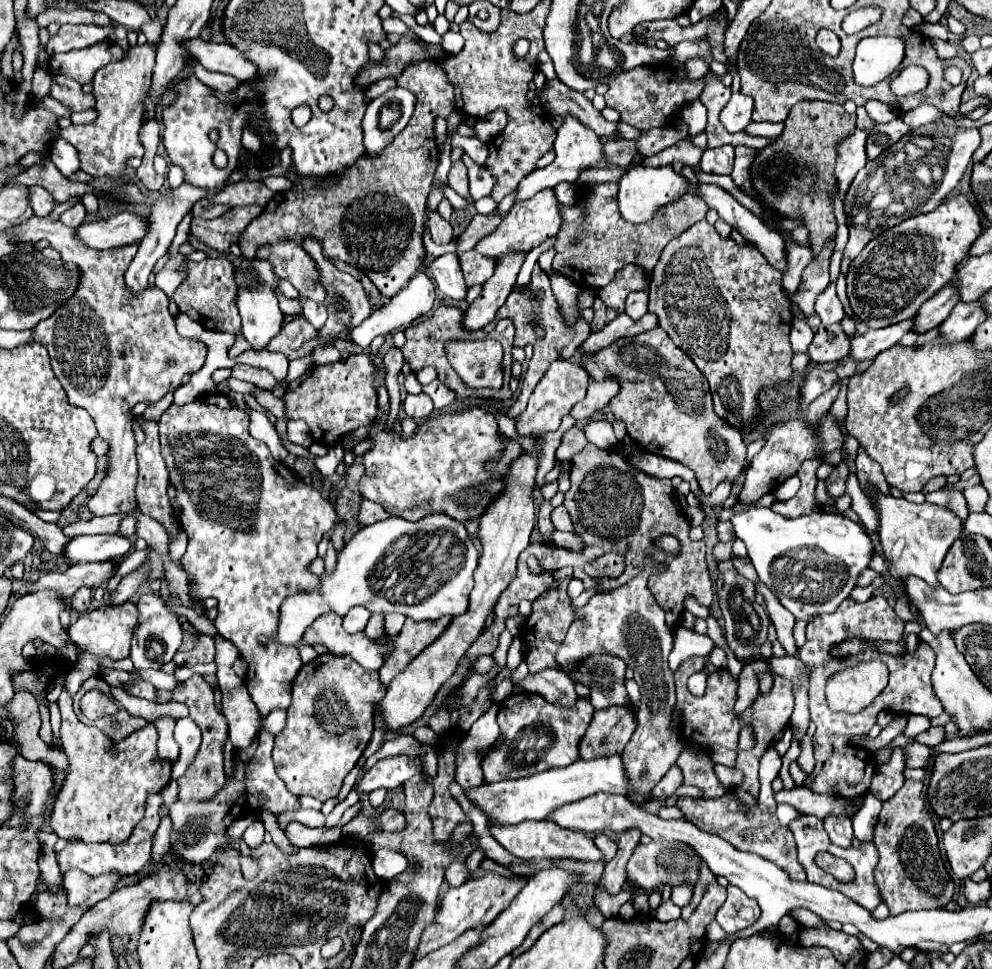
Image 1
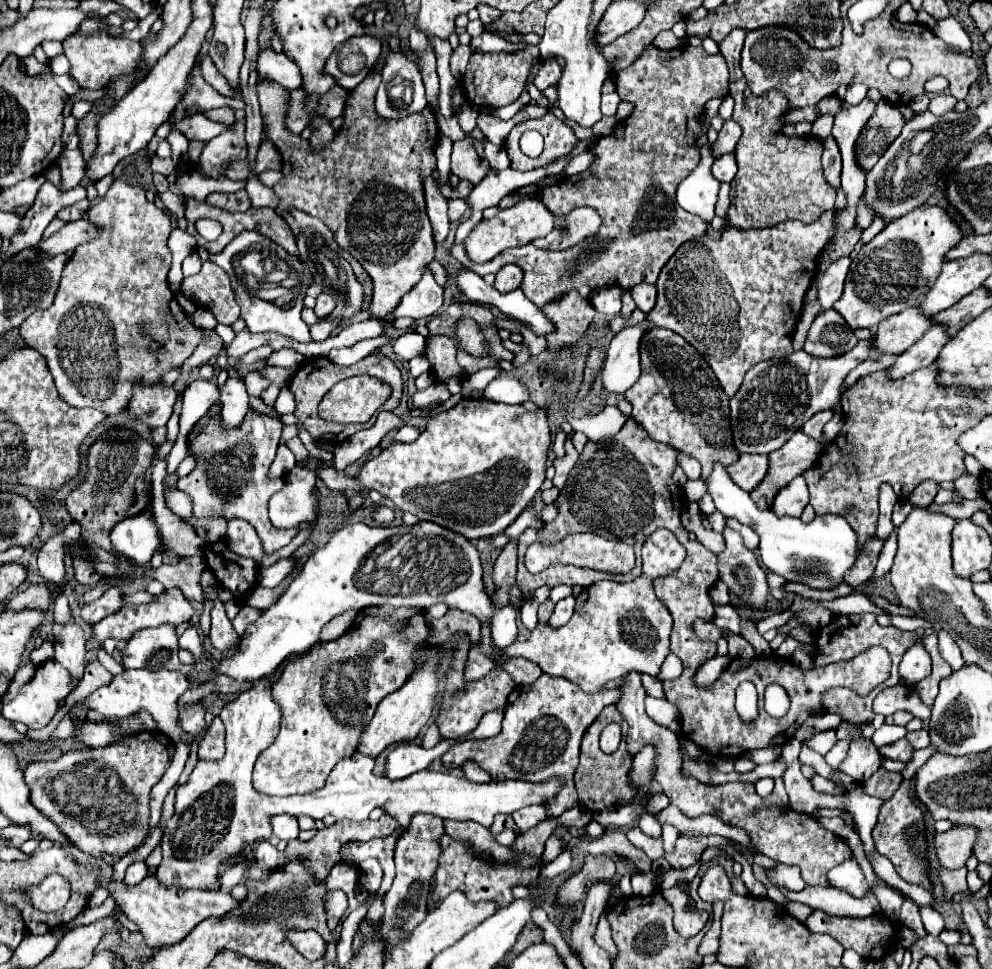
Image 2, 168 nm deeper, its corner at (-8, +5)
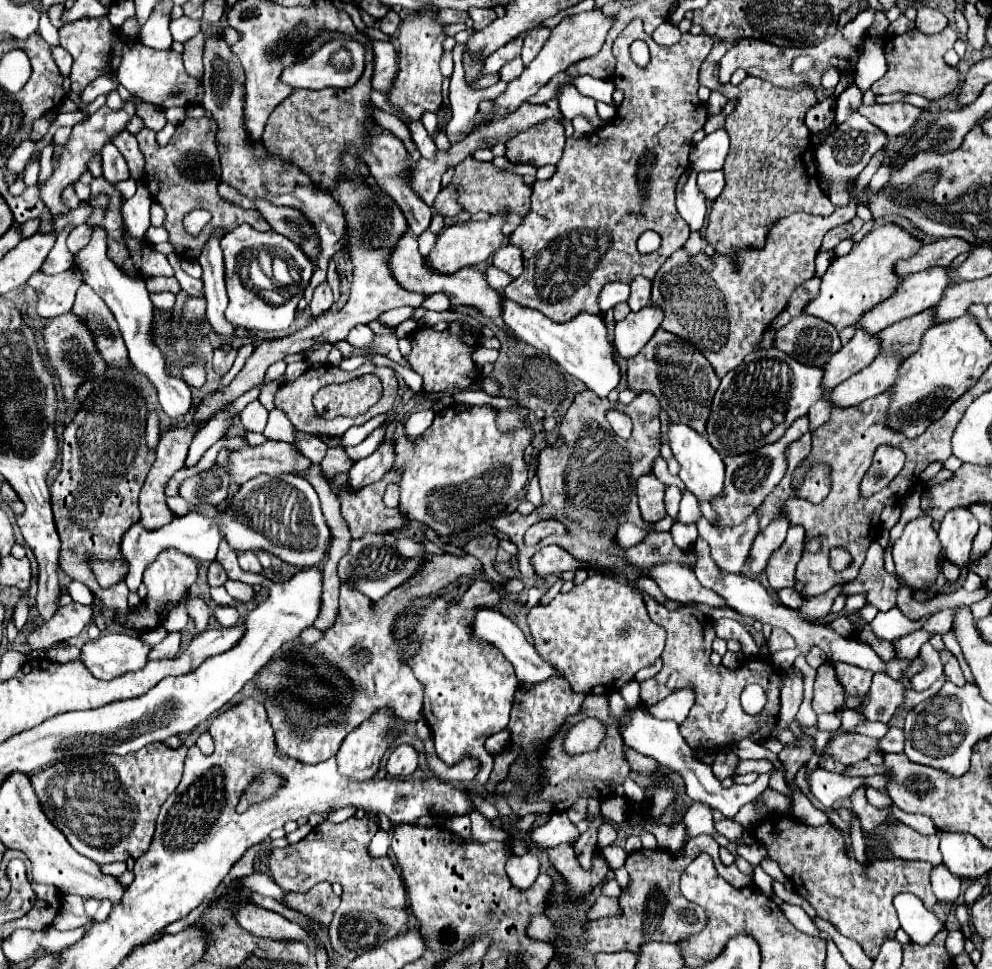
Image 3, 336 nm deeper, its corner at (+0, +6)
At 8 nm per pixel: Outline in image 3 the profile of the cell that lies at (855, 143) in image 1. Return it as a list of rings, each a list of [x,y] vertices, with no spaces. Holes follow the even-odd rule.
[[[852,85],[836,99],[836,125],[844,123],[852,113],[856,113],[862,105],[862,91]]]

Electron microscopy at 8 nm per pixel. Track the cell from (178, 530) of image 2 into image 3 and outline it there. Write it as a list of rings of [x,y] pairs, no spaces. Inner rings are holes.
[[[150,413],[148,415],[148,425],[146,425],[146,445],[148,445],[148,449],[154,451],[154,447],[158,445],[158,439],[160,439],[158,417],[156,417],[156,413]]]

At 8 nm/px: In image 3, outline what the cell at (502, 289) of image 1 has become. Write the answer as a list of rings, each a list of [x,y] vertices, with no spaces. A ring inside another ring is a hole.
[[[510,243],[502,245],[494,257],[492,257],[492,265],[504,273],[508,273],[512,279],[516,279],[522,273],[522,259],[520,259],[520,249],[512,247]]]

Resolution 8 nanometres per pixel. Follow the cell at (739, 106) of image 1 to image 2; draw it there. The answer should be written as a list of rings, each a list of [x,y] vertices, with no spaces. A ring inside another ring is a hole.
[[[726,120],[724,128],[718,132],[716,142],[710,146],[712,158],[720,158],[724,154],[732,154],[740,136],[742,136],[742,128],[734,120]]]

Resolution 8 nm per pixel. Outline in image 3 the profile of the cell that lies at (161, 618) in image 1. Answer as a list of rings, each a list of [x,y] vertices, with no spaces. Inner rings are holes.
[[[106,633],[82,647],[82,663],[98,679],[114,679],[148,663],[152,647],[130,633]]]

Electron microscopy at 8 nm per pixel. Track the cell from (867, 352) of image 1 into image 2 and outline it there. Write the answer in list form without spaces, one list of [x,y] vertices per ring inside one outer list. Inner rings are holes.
[[[860,340],[856,348],[836,358],[816,358],[802,350],[792,356],[764,360],[754,364],[740,384],[736,396],[730,398],[732,438],[740,454],[770,454],[778,450],[792,432],[798,432],[816,412],[832,408],[840,400],[840,384],[852,368],[856,368],[872,352],[870,340]]]

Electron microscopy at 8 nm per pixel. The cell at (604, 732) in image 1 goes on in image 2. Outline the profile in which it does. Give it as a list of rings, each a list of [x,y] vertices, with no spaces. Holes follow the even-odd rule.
[[[606,706],[602,710],[602,714],[594,720],[594,724],[584,732],[582,746],[580,746],[580,764],[576,768],[574,780],[576,780],[576,790],[578,790],[578,796],[580,796],[580,806],[586,808],[586,810],[590,810],[590,812],[600,812],[600,810],[604,810],[608,806],[614,806],[616,800],[628,802],[628,800],[632,800],[636,796],[636,786],[628,778],[628,772],[632,768],[632,758],[626,752],[624,742],[620,744],[620,748],[614,754],[604,754],[598,748],[598,734],[610,722],[618,722],[622,726],[622,732],[626,734],[626,730],[628,730],[626,720],[620,716],[620,712],[616,710],[616,706]]]

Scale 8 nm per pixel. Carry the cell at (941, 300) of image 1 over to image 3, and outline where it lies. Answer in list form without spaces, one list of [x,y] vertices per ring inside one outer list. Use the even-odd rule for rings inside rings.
[[[858,327],[854,337],[826,363],[824,387],[832,389],[840,385],[854,373],[868,367],[878,357],[878,353],[880,353],[880,339]]]

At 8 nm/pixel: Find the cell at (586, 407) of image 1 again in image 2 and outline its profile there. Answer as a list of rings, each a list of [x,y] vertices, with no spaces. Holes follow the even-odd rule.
[[[644,320],[622,328],[608,348],[608,360],[604,364],[602,382],[608,392],[626,392],[640,376],[640,340],[652,328],[652,322]]]

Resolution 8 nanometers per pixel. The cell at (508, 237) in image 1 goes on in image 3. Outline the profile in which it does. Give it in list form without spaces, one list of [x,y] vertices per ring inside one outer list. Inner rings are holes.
[[[502,211],[502,213],[492,215],[488,221],[466,221],[466,223],[450,225],[438,235],[436,249],[432,249],[428,263],[432,265],[434,271],[440,271],[440,273],[454,273],[462,267],[474,267],[474,265],[484,263],[504,243],[506,237],[502,233],[502,225],[506,223],[508,215],[510,215],[508,211]]]

